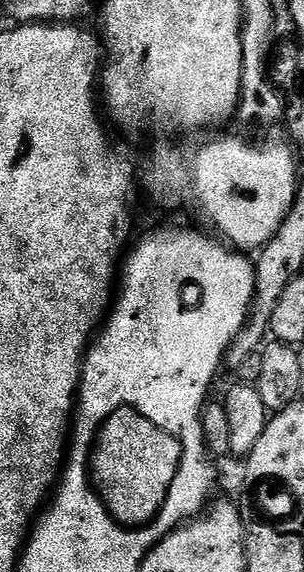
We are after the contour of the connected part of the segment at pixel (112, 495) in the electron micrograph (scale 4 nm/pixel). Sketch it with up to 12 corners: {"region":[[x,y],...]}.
{"region":[[129,406],[104,421],[93,483],[124,534],[170,505],[182,444]]}

